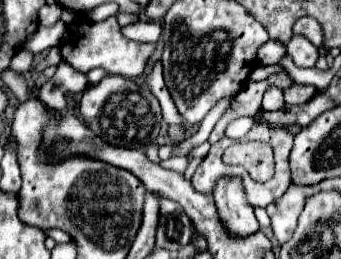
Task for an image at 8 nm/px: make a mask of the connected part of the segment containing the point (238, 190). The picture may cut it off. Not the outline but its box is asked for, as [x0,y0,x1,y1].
[213,176,259,236]

